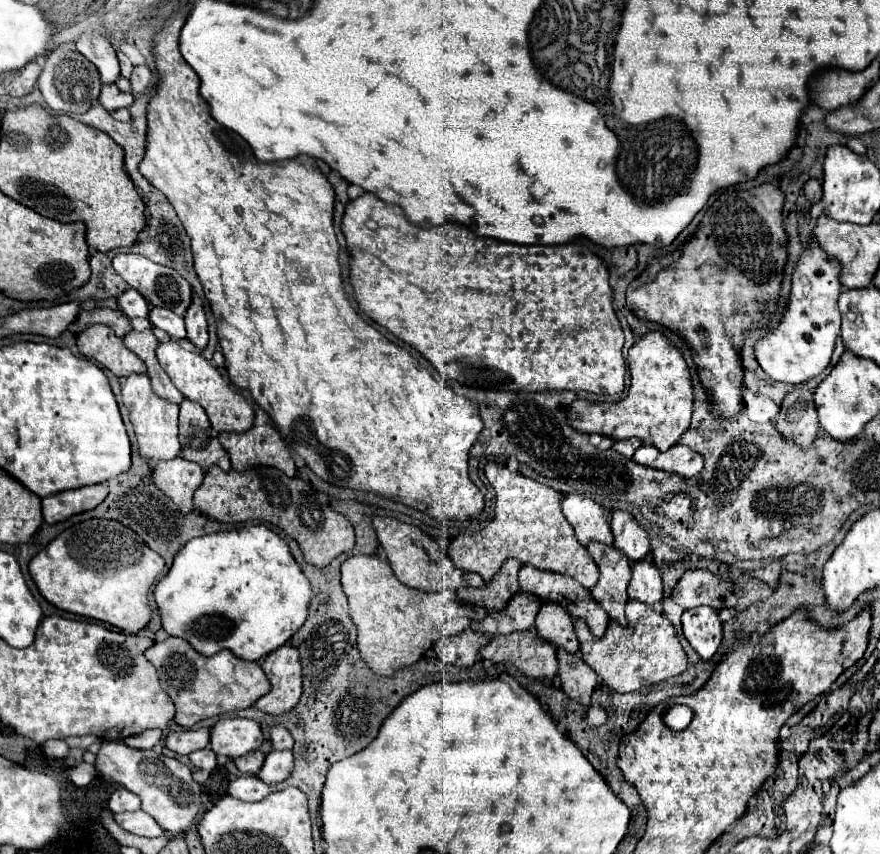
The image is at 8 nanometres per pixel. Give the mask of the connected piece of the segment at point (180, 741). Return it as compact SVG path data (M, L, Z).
M208 728L170 732L166 738L166 746L170 750L174 750L176 754L190 754L194 750L206 748L208 744L210 744L210 730Z

